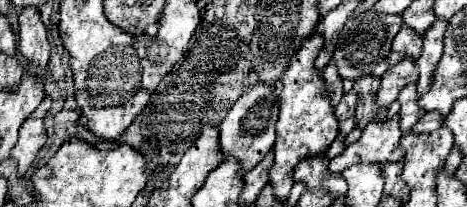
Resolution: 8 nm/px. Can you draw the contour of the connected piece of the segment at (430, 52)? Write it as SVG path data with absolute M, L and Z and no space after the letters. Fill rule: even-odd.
M434 21L434 25L424 33L424 49L422 55L416 59L416 67L420 69L420 79L418 79L418 97L424 95L430 89L430 81L432 81L432 73L442 57L442 49L444 49L444 31L446 31L448 21Z

